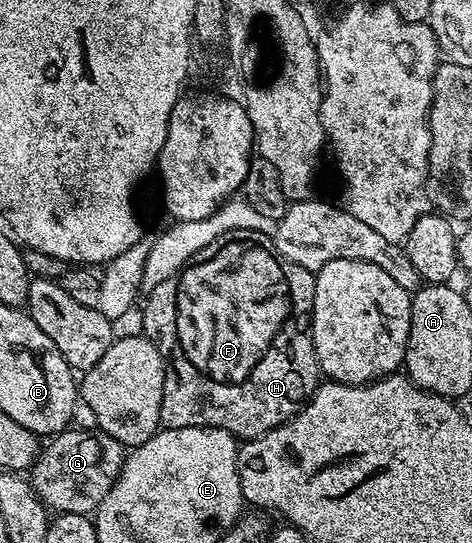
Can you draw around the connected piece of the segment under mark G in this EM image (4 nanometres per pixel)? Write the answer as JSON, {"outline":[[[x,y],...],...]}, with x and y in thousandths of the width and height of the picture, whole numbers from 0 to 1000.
{"outline":[[[165,788],[131,792],[110,808],[104,823],[89,827],[78,838],[78,849],[66,860],[66,886],[70,904],[87,915],[106,941],[121,947],[178,947],[195,948],[208,928],[235,906],[244,884],[265,853],[267,823],[252,818],[235,803],[212,796],[182,796]]]}

